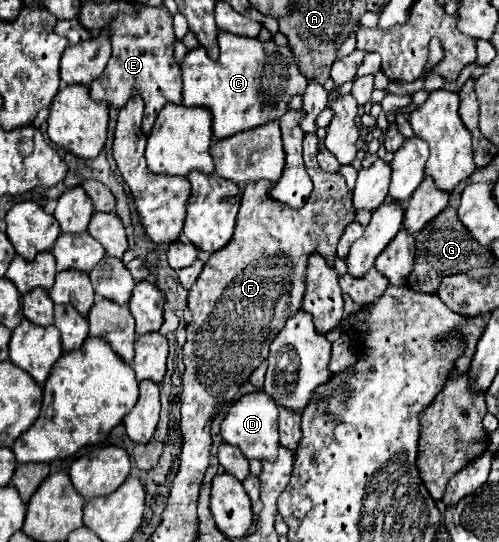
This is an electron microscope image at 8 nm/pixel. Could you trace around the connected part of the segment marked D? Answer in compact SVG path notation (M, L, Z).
M252 392L242 396L240 400L236 400L226 418L222 420L220 426L220 436L224 442L240 448L240 452L248 458L248 460L276 460L278 456L278 428L276 428L276 420L278 420L278 406L274 404L274 400L264 394L264 392Z

